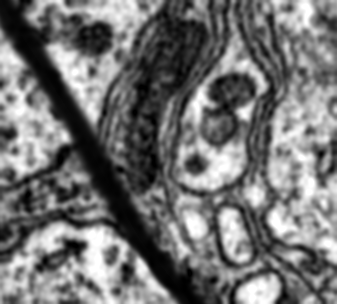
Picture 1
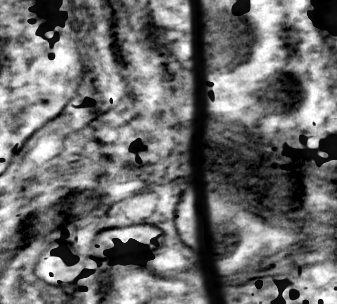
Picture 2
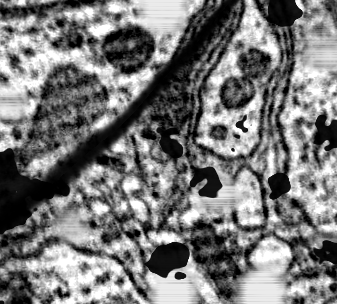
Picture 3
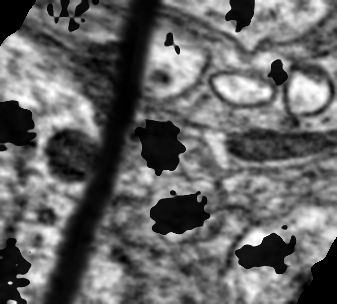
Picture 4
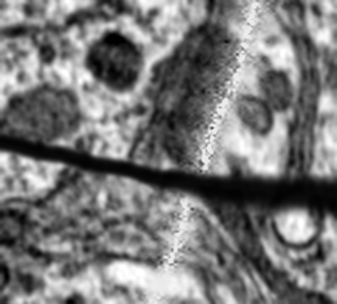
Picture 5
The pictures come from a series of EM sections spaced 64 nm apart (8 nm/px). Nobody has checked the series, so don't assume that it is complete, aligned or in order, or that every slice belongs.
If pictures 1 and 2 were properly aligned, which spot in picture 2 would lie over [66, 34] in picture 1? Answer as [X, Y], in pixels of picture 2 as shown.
[292, 69]

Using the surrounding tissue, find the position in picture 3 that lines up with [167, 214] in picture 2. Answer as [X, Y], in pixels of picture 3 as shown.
[222, 165]

